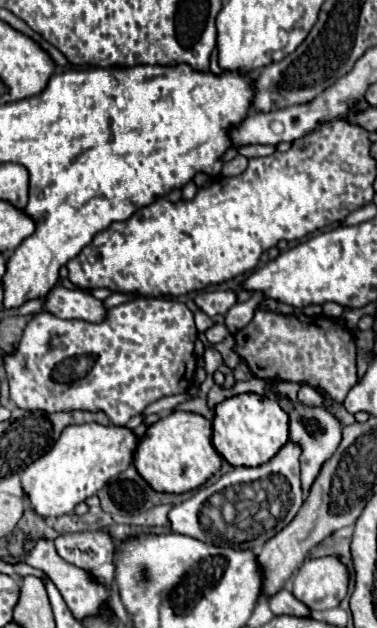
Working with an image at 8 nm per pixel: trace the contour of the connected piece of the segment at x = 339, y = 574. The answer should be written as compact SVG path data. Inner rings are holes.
M338 556L306 560L292 578L292 594L312 610L336 608L348 592L348 568Z

